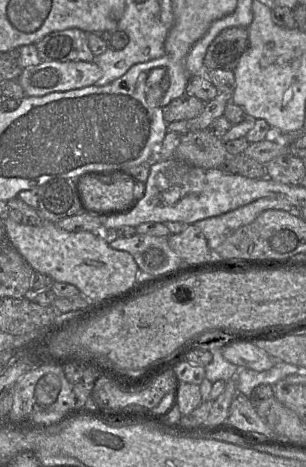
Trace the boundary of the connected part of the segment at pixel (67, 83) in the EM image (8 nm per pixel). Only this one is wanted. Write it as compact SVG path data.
M42 61L24 68L18 81L27 96L44 96L95 85L101 76L93 61Z

